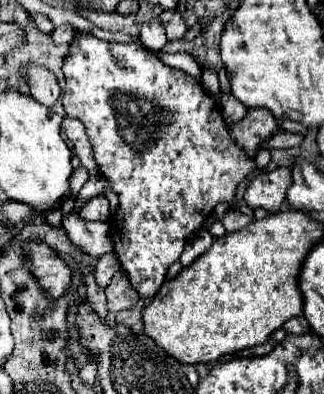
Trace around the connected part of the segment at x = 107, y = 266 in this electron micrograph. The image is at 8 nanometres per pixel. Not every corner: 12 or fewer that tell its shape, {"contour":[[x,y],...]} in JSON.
{"contour":[[114,254],[96,260],[96,282],[110,284],[118,260]]}

